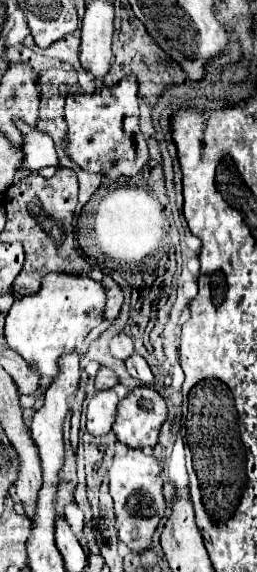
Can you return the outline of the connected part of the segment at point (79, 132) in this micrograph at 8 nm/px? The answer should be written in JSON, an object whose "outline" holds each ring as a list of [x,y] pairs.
{"outline":[[[129,75],[121,79],[113,87],[101,87],[99,91],[87,93],[71,93],[65,101],[65,121],[67,121],[67,157],[77,163],[83,171],[101,173],[107,165],[115,165],[115,169],[131,177],[143,169],[149,161],[147,141],[139,129],[139,95],[137,95],[137,79]]]}

